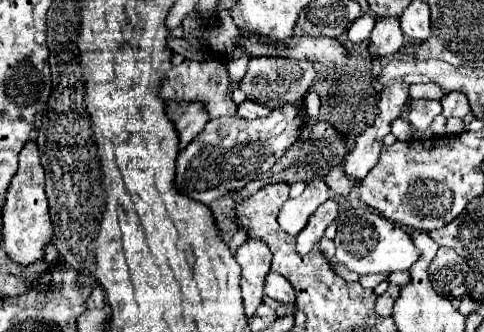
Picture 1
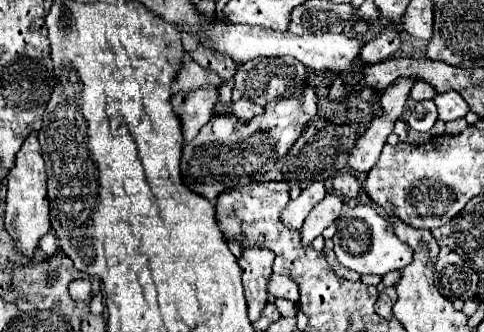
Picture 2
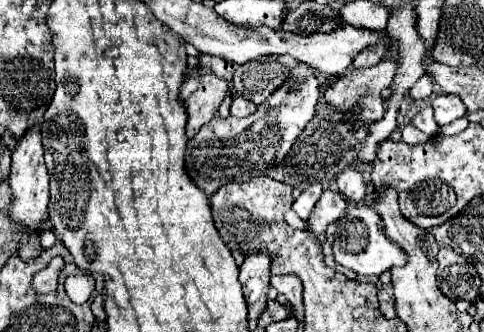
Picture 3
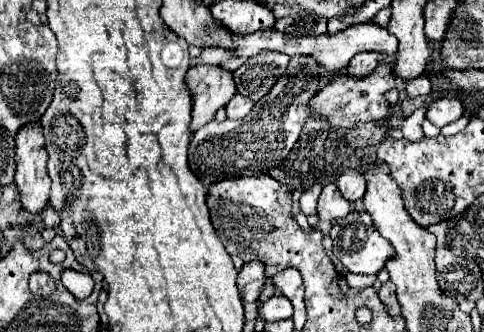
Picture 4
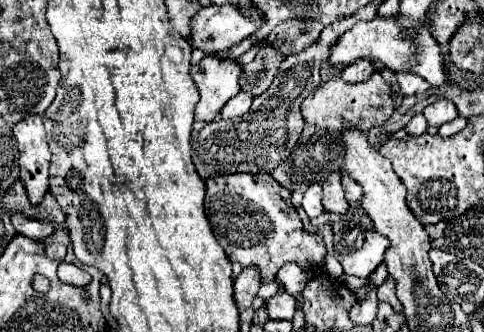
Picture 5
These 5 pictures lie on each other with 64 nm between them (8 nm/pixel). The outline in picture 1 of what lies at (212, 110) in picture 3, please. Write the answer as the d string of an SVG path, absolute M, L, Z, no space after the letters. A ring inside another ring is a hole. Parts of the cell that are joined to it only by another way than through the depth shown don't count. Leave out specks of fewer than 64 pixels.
M166 104L166 112L180 136L180 150L184 150L208 122L204 104Z

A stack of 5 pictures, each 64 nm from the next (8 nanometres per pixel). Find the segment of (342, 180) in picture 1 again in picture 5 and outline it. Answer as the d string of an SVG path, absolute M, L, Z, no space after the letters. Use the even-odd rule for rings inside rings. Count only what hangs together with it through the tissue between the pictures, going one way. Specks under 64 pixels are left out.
M344 174L344 190L346 190L346 200L348 204L356 204L362 198L362 188L358 182L354 182L348 174Z

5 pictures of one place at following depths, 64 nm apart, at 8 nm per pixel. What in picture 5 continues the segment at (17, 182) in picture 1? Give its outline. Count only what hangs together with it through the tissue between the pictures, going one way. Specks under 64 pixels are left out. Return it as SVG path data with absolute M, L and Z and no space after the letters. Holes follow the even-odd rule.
M32 114L14 126L14 136L20 150L20 178L28 190L32 204L38 204L48 190L50 148L46 142L42 116Z

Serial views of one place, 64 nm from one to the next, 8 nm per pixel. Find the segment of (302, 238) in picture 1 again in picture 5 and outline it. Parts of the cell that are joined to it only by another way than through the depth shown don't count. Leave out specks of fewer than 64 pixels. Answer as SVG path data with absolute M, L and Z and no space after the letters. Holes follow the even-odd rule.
M336 170L324 180L324 208L326 212L348 212L348 204L344 200L344 186L342 186L342 172Z

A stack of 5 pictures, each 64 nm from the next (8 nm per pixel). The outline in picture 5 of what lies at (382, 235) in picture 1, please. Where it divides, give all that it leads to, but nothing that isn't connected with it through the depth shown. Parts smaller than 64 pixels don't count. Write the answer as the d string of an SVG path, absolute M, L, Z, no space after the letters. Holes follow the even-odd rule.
M358 218L346 220L344 228L334 234L334 256L344 266L344 274L370 276L384 260L388 238L380 236L372 224L360 224Z

